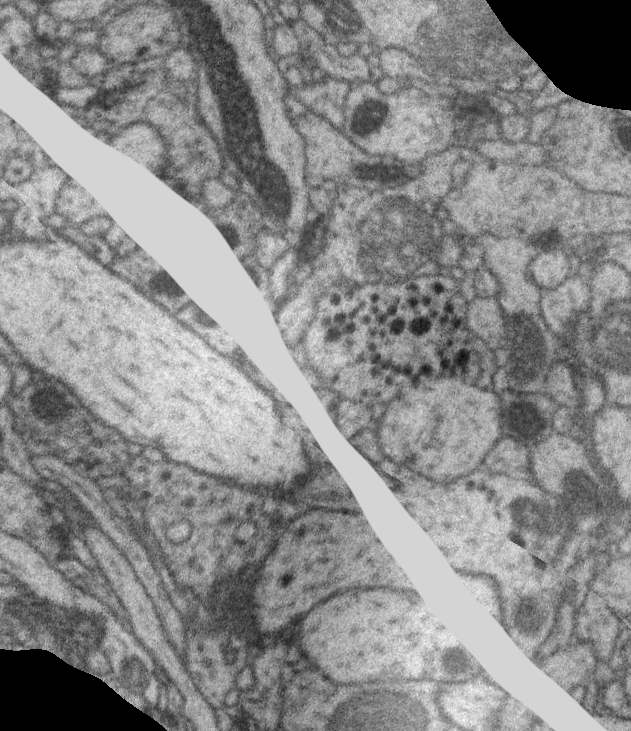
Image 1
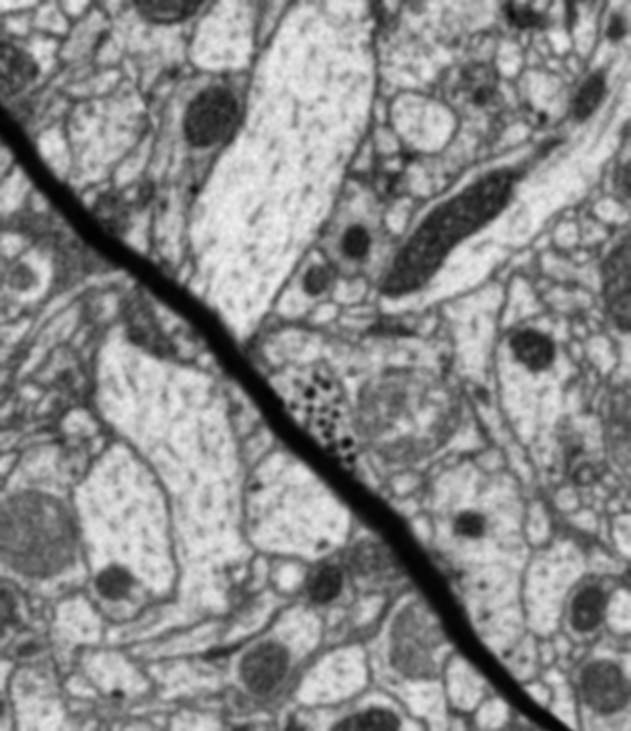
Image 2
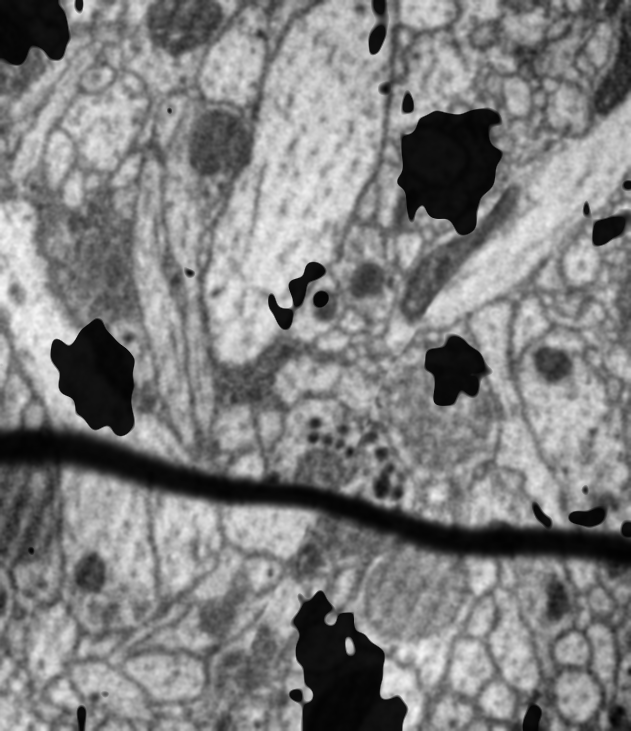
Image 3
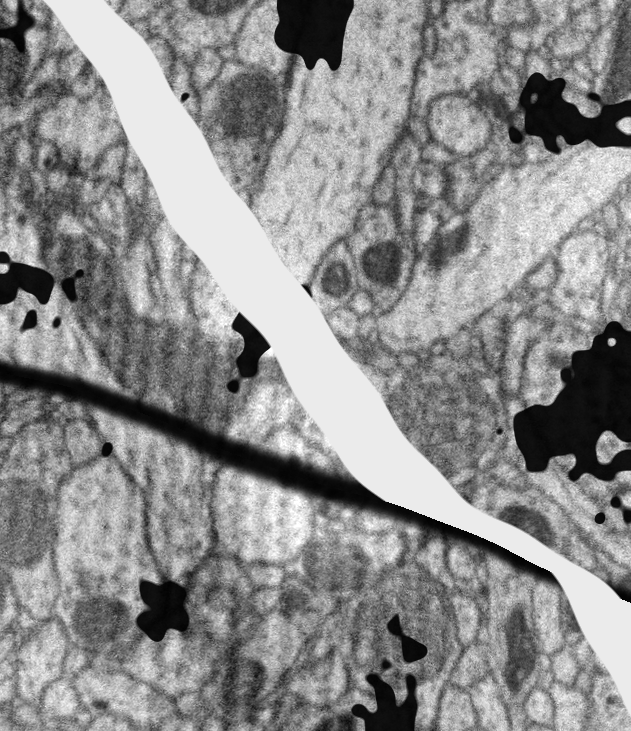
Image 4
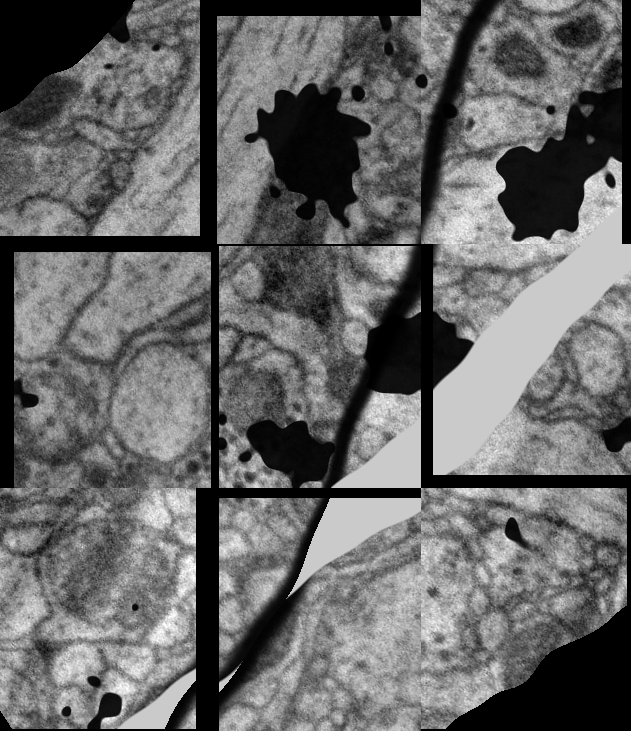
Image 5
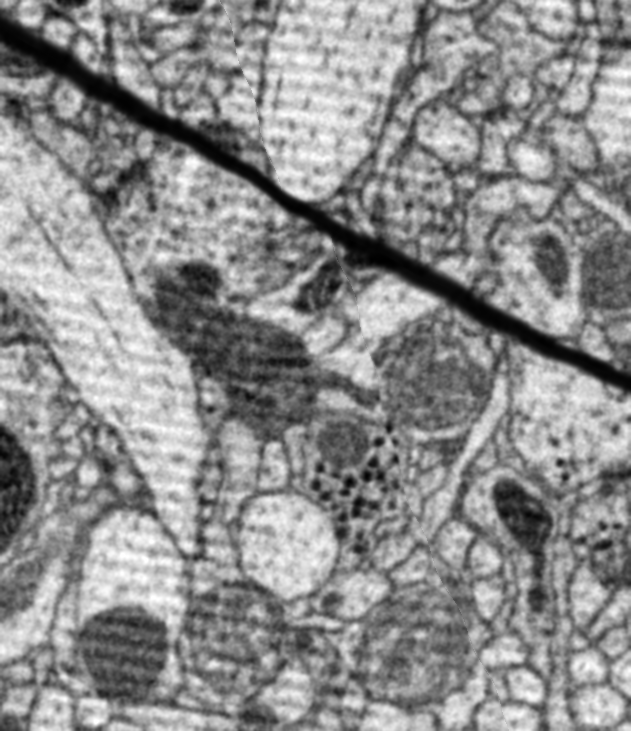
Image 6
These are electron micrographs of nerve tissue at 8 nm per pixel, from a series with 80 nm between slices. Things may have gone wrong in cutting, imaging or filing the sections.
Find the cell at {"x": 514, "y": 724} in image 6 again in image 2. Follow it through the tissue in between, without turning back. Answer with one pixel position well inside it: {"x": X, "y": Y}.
{"x": 495, "y": 714}

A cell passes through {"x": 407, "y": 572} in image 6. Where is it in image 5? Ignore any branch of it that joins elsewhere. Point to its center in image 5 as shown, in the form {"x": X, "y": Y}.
{"x": 227, "y": 544}

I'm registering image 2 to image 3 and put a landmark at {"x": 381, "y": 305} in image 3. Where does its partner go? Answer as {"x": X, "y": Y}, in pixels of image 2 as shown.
{"x": 368, "y": 277}

